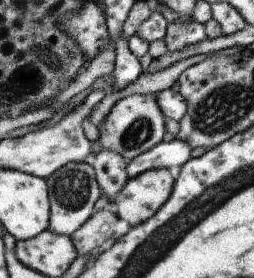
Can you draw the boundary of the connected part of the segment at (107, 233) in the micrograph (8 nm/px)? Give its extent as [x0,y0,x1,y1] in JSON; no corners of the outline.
[71,208,118,255]

